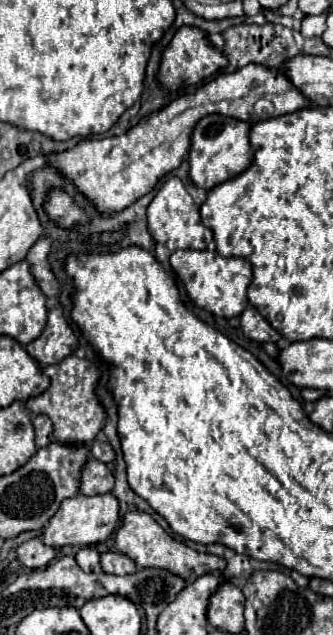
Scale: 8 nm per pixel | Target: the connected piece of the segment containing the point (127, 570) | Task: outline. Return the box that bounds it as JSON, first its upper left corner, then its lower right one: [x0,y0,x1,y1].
[100,552,136,574]

